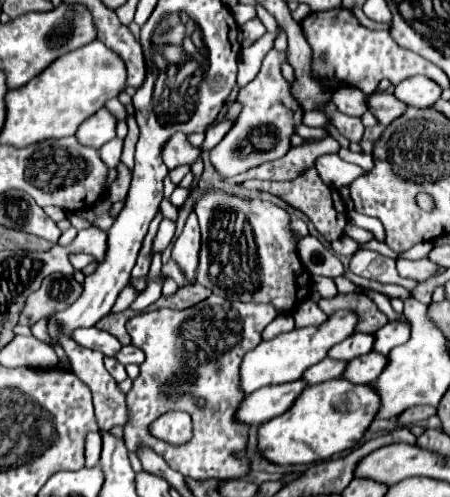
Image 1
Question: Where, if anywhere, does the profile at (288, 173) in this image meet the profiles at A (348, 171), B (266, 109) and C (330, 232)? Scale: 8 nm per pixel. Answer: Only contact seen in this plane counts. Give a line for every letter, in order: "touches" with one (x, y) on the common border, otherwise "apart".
A: touches (322, 156)
B: touches (257, 165)
C: touches (276, 180)

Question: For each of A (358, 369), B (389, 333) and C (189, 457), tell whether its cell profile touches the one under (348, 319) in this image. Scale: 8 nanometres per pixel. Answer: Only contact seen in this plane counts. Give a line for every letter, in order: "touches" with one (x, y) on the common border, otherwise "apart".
A: apart
B: apart
C: touches (239, 367)

